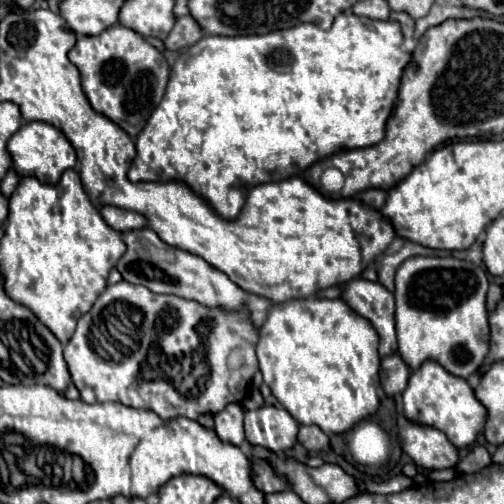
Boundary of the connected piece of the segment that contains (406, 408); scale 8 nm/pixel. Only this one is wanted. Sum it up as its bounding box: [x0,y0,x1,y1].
[402,360,486,448]

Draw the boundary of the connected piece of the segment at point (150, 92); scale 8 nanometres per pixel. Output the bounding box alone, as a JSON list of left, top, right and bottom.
[68,24,170,138]

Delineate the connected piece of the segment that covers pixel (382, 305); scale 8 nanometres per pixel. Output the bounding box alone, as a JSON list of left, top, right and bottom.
[344,278,398,356]

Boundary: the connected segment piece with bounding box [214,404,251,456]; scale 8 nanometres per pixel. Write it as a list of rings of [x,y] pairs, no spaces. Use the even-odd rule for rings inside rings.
[[[228,404],[222,412],[214,416],[214,432],[226,444],[238,446],[247,455],[251,456],[249,444],[246,442],[244,424],[244,410],[240,404]]]

